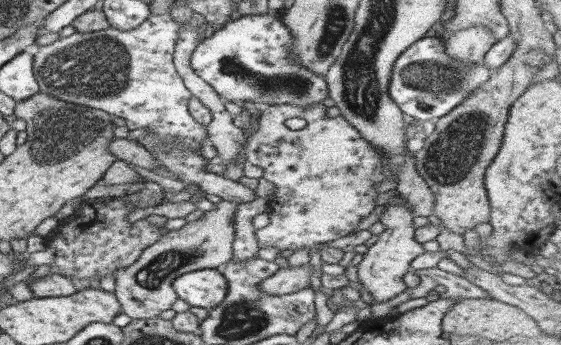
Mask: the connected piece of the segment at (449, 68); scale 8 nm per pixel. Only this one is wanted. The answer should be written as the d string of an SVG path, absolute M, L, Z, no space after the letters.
M426 35L409 45L392 66L388 93L407 118L416 118L419 123L446 115L494 73L483 61L473 65L452 61L445 53L445 41L446 37Z

